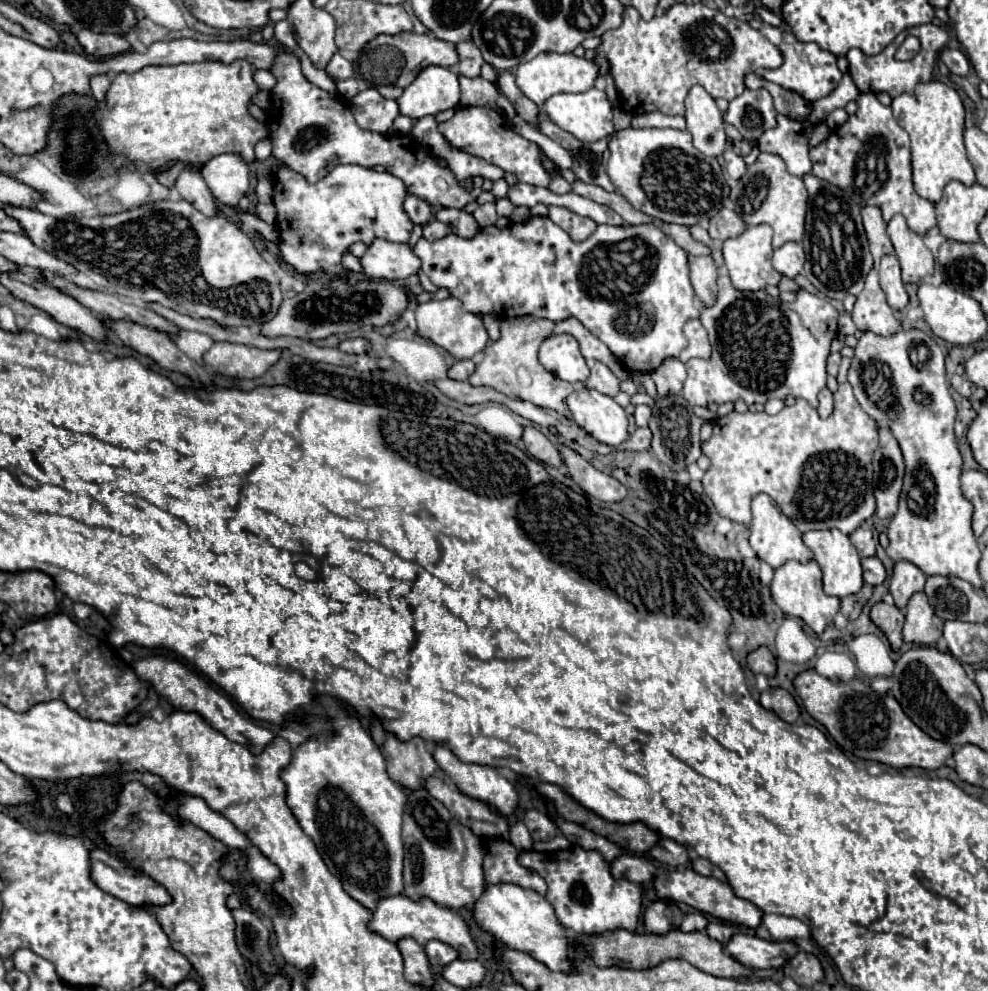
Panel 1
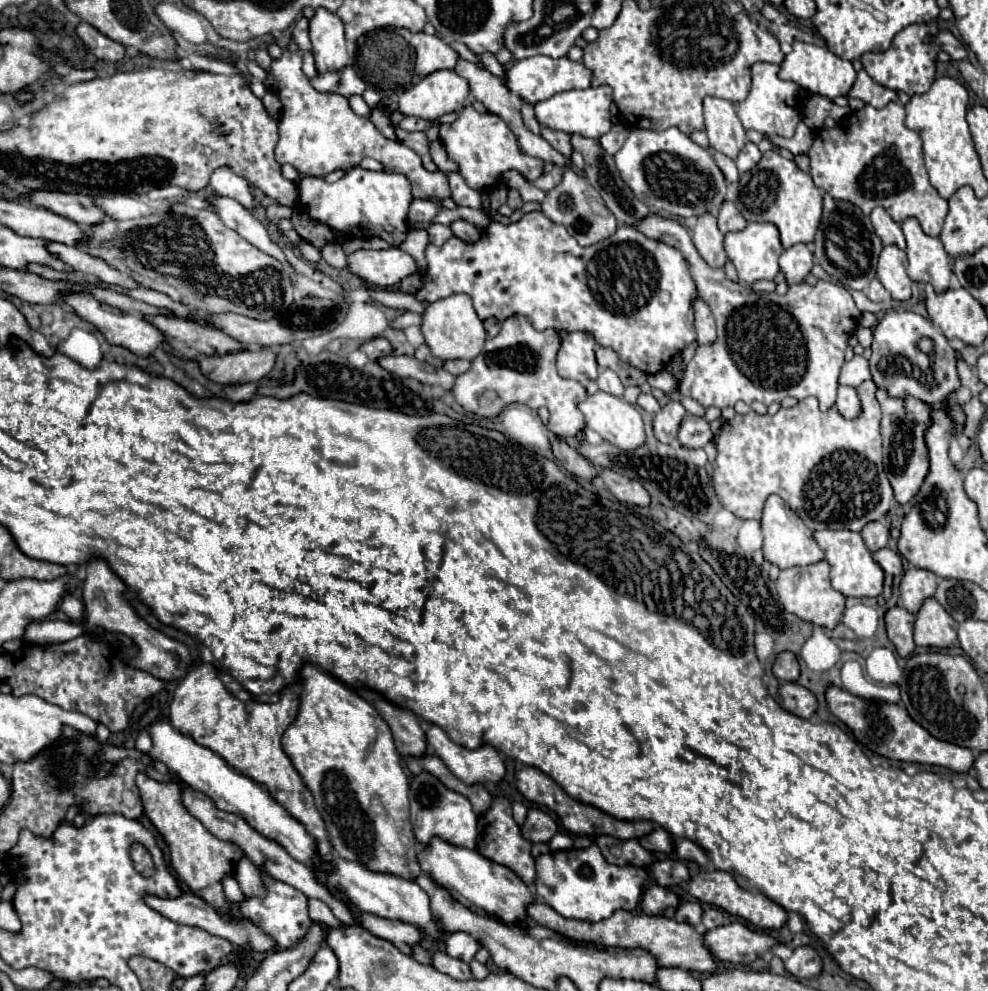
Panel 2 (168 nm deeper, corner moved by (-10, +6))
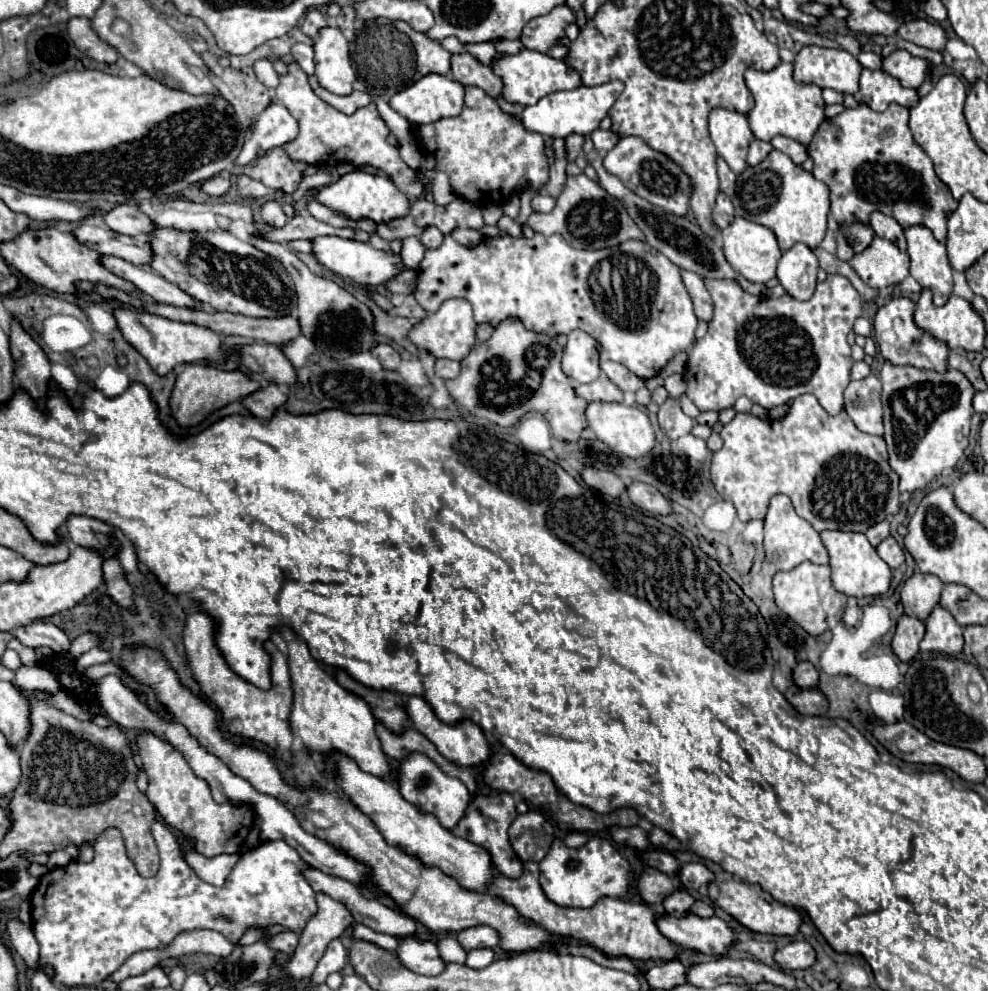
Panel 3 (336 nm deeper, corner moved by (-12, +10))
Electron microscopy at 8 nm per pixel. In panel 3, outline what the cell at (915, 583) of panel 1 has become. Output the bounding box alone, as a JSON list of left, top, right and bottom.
[902,573,944,621]

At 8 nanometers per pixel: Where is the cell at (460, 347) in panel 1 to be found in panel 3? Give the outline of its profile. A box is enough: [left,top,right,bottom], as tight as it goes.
[408,299,476,361]

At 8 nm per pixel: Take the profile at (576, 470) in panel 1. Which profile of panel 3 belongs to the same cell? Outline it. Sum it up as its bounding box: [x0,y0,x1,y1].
[626,483,672,515]

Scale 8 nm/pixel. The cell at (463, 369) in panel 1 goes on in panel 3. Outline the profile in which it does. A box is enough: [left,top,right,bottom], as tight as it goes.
[436,359,460,379]

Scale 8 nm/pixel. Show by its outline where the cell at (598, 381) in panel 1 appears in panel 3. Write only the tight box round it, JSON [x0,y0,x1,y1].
[574,375,624,403]

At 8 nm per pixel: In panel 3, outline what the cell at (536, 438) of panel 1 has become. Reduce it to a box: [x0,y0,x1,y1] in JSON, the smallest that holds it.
[582,467,626,497]

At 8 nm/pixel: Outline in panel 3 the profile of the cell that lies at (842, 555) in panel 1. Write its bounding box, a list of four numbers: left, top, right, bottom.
[820,531,892,597]

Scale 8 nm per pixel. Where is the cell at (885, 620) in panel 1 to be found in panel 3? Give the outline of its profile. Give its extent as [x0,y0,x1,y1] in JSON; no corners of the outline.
[892,615,926,663]

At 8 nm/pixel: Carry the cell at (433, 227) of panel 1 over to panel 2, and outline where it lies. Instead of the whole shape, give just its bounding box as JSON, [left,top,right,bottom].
[428,225,452,245]

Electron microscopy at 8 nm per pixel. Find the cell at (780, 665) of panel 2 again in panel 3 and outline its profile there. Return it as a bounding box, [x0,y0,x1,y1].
[792,663,818,689]

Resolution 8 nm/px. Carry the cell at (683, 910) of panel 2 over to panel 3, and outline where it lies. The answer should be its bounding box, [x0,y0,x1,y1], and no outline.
[664,889,694,917]

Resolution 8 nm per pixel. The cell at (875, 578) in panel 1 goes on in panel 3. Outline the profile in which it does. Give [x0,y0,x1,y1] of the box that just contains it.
[876,537,904,567]

